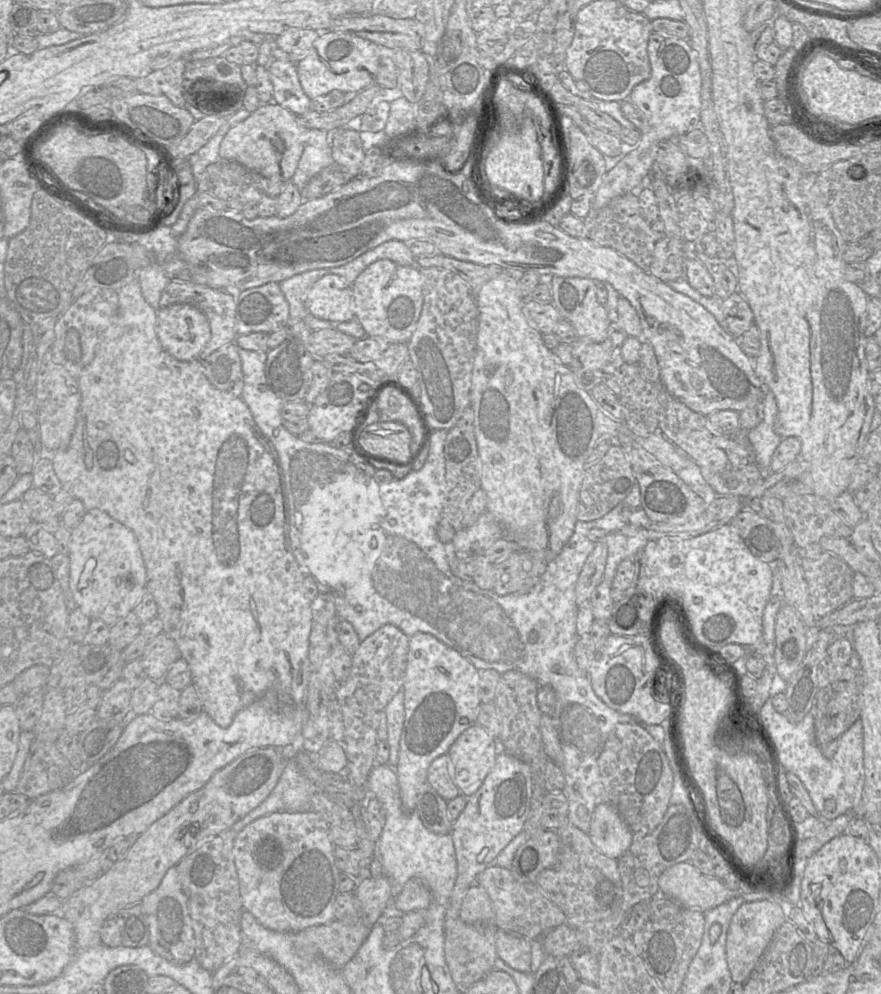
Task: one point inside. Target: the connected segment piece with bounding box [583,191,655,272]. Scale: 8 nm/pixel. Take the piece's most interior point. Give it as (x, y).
(620, 224)

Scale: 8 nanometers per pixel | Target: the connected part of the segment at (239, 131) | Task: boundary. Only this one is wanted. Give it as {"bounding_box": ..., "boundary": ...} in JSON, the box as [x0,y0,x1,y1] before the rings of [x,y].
{"bounding_box":[219,103,304,182],"boundary":[[[261,103],[249,117],[235,124],[224,136],[219,157],[236,161],[272,181],[289,182],[304,149],[304,129],[298,116],[277,103]]]}

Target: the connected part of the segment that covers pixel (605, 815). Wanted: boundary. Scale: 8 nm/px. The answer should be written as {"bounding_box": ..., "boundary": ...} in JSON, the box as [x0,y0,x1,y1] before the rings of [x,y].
{"bounding_box":[589,804,634,860],"boundary":[[[610,804],[596,806],[589,831],[595,847],[609,858],[618,860],[632,844],[634,833]]]}

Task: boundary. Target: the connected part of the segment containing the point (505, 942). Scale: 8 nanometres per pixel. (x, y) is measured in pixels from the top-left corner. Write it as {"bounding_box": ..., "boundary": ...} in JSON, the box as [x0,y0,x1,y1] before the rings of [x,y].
{"bounding_box":[496,930,531,973],"boundary":[[[496,930],[496,952],[511,968],[522,973],[531,972],[531,940]]]}

